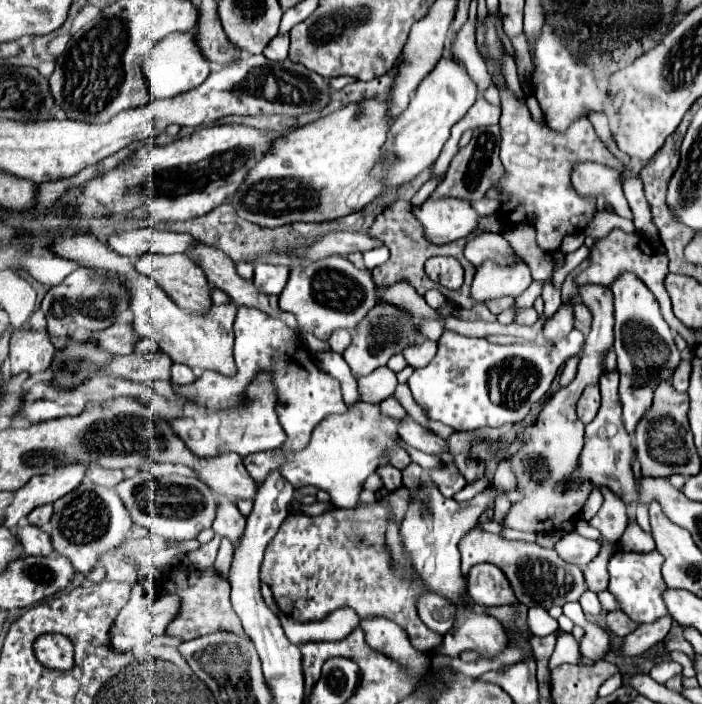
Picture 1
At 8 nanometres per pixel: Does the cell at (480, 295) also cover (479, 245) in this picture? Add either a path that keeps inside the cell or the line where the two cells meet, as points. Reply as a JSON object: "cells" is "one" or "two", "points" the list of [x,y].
{"cells":"two","points":[[476,267],[480,266],[481,263],[484,263],[489,259],[495,260],[499,263],[509,263],[513,261],[514,252]]}

